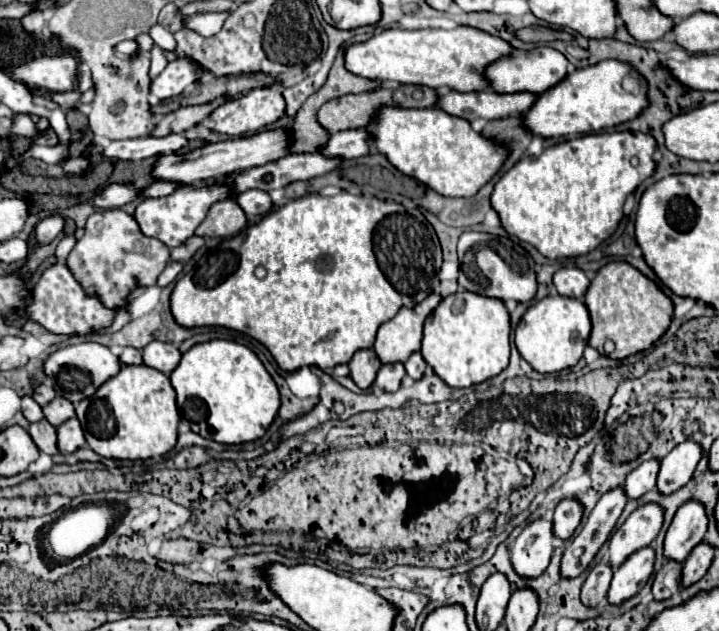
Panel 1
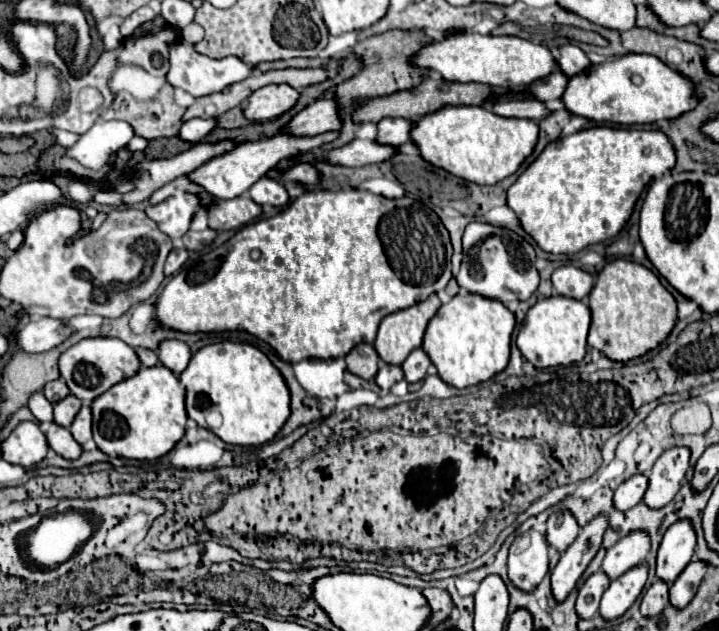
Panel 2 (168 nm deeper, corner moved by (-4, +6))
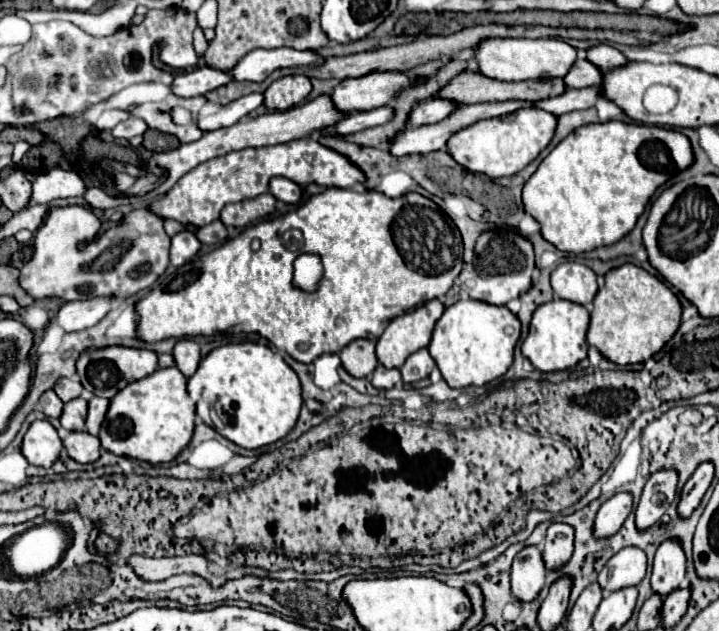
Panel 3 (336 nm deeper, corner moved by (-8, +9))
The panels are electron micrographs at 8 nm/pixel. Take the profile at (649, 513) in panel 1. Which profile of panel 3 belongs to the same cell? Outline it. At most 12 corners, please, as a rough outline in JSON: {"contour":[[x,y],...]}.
{"contour":[[637,547],[615,553],[599,573],[603,591],[639,585],[647,557]]}

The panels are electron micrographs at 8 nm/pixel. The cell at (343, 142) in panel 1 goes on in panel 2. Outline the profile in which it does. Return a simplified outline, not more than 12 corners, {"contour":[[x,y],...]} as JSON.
{"contour":[[379,122],[377,142],[401,146],[411,140],[415,122]]}

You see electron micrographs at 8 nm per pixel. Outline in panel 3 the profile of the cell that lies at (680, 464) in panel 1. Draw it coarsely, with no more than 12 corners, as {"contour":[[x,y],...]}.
{"contour":[[677,471],[651,473],[635,511],[639,529],[661,519],[677,493]]}

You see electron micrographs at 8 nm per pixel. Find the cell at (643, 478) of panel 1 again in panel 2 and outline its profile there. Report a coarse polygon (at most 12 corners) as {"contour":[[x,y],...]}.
{"contour":[[637,474],[625,480],[613,496],[621,512],[641,502],[647,476]]}

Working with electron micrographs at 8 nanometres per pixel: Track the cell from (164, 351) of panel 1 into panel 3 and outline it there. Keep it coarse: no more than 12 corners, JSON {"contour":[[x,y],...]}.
{"contour":[[177,341],[173,359],[177,369],[191,377],[199,365],[199,345]]}

